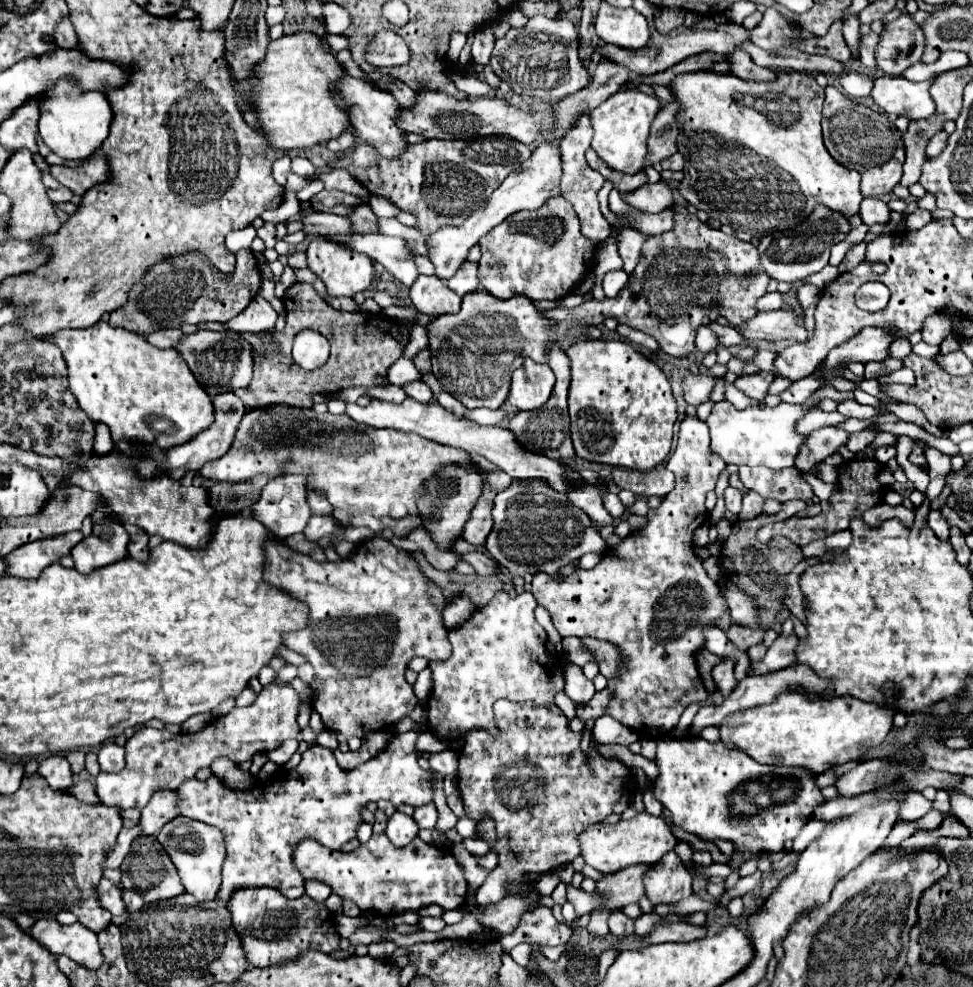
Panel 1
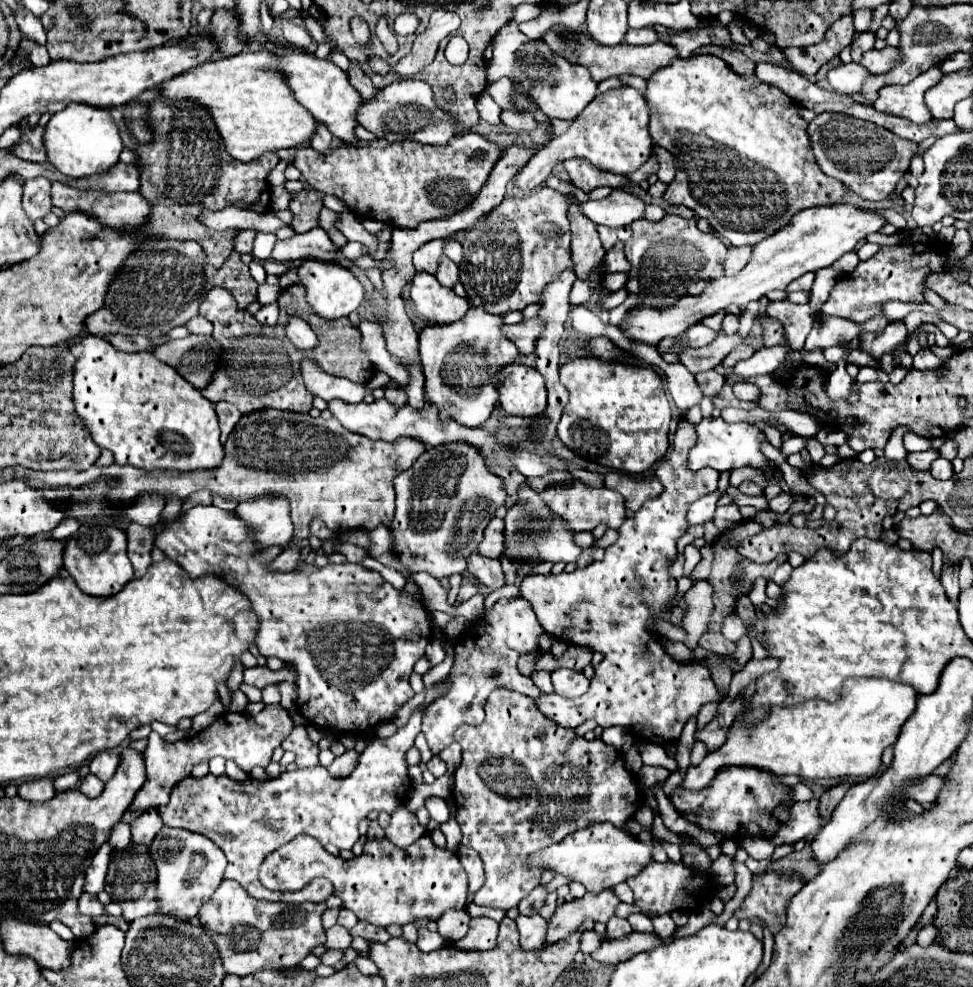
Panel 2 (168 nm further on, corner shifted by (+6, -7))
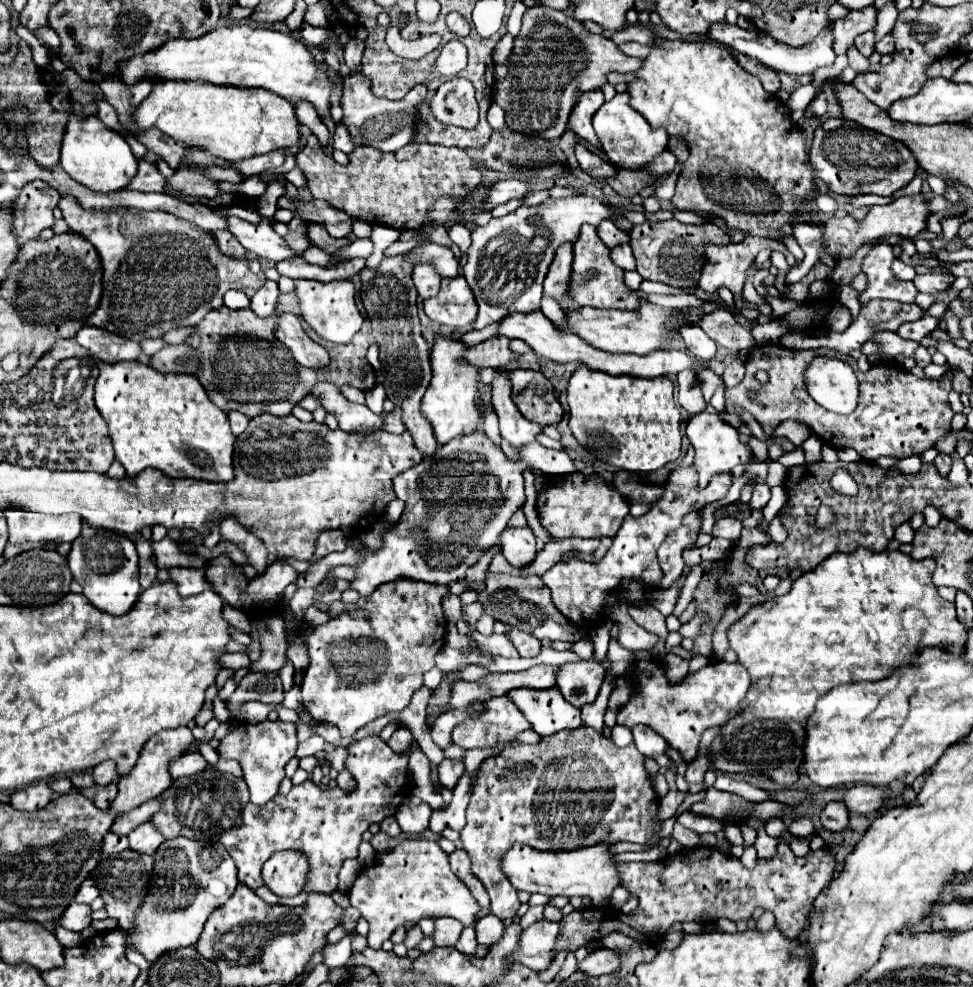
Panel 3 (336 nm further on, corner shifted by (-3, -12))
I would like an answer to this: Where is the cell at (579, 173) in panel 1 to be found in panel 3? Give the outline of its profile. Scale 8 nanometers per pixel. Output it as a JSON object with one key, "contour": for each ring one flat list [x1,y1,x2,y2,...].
{"contour":[[582,226,580,236,574,242,574,262,572,262,568,296,574,298,578,302,578,306,620,308,620,310,638,310,640,308,640,292,634,292,624,284,624,270,620,270,610,260,610,250,598,238,594,226]]}

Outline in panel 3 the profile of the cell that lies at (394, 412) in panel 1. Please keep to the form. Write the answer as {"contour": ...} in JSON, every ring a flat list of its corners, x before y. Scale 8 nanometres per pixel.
{"contour":[[320,382,310,392,316,396,322,404,322,408,332,414,340,428,344,432,360,432,360,434,372,434,382,428,382,416,368,410,368,406,352,404,342,394,340,388,336,388,330,382]]}

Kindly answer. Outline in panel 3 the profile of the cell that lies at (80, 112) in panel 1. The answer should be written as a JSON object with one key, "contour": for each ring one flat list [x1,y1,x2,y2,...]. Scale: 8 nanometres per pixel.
{"contour":[[70,114,70,122,62,142,60,166,70,174,72,180,96,192,122,190,138,172,138,160,132,156,132,150,122,134,108,130,98,120,98,116,80,118,78,114]]}

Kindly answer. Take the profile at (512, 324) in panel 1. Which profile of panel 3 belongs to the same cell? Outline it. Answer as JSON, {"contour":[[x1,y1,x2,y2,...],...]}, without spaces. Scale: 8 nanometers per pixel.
{"contour":[[438,336,432,348,432,380,422,398,420,412,430,422,434,438,438,446,448,444,452,438,478,430,482,426,482,412,478,410,482,400,478,392,478,370,474,366,464,366,458,362,458,356,468,350,456,338,442,338]]}

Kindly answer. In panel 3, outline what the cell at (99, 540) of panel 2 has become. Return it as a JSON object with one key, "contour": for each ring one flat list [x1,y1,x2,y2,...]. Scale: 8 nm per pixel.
{"contour":[[110,530,94,532,92,536,80,534,76,542,72,542,72,552,68,556,68,566,72,570,74,580,84,588,84,596,92,606,112,616,122,616,136,604,140,596,138,582,138,554,134,542,120,534,112,534]]}

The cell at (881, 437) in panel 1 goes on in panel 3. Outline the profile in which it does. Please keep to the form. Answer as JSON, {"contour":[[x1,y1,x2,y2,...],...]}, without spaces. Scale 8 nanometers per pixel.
{"contour":[[948,432,948,436,940,438,940,442,936,442,936,450,942,454,954,454,956,452,956,432]]}

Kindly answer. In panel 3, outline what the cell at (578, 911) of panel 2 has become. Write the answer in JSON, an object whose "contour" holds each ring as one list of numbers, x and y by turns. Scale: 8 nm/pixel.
{"contour":[[540,920,532,926,528,926,520,934,518,948,508,954,504,960,506,962,518,962,534,970,546,970,552,960,552,950,554,950,554,940,560,932,560,924]]}

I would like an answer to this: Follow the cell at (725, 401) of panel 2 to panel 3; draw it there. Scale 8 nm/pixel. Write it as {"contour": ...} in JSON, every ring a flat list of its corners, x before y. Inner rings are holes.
{"contour":[[778,344,754,346,746,360,746,376,726,394,726,410,740,414,740,410,748,410,760,422,764,434,772,438,778,424,788,418,796,418,806,422,814,434,832,448,854,448,866,460,878,460,880,456,890,456,896,460,922,454,932,448,936,440,950,432,950,406,948,392,952,388,950,378,942,376,938,380,920,380,914,374,906,372,898,364,878,362,868,372,858,372,860,378,860,400,858,408,848,414,832,414,818,406,808,392,804,390,804,366,808,366,808,350,786,350],[764,368,770,374,768,384,760,384,754,380,754,372],[756,390,758,398,750,400,748,392]]}

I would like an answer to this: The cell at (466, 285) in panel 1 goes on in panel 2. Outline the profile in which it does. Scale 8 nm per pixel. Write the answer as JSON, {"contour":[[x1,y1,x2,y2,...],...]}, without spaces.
{"contour":[[443,257,443,261,439,263,439,271,437,271,437,279,443,287,453,289,455,283,459,281,459,265,455,265,449,257]]}

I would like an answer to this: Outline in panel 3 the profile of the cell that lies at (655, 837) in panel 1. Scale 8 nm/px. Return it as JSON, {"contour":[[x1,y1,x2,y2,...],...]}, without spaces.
{"contour":[[514,844,502,858,502,872,510,880,516,890,540,892,546,896,590,896,592,906,606,906,612,890,620,886,620,878,616,874,616,864,608,852,608,846,592,846,584,850,570,852,540,852,530,848,528,844]]}

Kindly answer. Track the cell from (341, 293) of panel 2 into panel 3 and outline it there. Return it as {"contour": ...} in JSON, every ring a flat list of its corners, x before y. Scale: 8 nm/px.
{"contour":[[294,280,296,296,300,304,302,318,310,324,310,328,326,342,332,344,348,344,352,336,362,328,362,314,354,302,354,284,350,280,334,280,334,282,316,282,316,280]]}

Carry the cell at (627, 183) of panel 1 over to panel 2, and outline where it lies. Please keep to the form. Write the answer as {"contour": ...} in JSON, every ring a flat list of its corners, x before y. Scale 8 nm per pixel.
{"contour":[[569,159,565,161,565,169,573,181,573,185,585,193,591,193,597,187,611,187,621,189,629,187,631,181,625,175,615,175,593,167,587,159]]}

